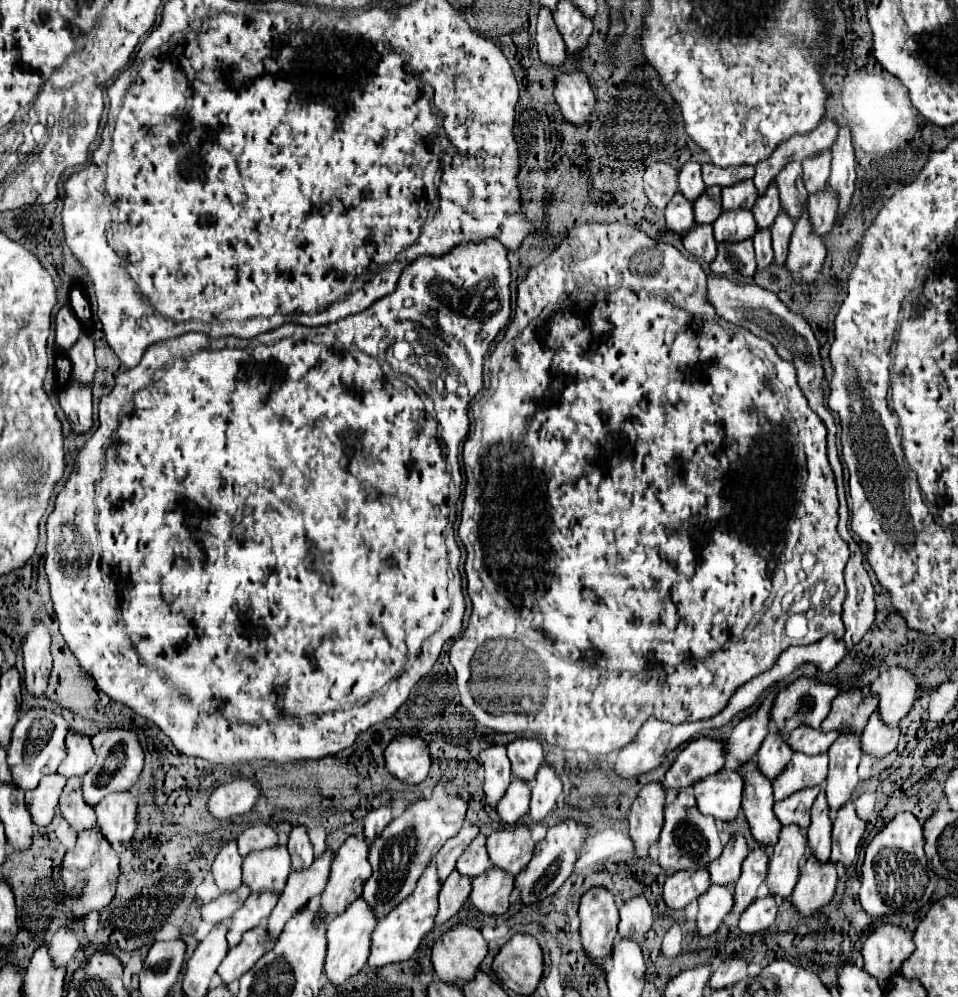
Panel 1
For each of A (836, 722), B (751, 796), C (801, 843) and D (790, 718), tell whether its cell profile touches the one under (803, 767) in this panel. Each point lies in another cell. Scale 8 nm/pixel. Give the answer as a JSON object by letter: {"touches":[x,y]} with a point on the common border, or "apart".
{"A":"apart","B":{"touches":[772,790]},"C":"apart","D":"apart"}

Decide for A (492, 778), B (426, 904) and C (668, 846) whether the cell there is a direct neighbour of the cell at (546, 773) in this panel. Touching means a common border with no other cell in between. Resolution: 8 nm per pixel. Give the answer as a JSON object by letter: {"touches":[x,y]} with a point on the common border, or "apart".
{"A":"apart","B":"apart","C":"apart"}

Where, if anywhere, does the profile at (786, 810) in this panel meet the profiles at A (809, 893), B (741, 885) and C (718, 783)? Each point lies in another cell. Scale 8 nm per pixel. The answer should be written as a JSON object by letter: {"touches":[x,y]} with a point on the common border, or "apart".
{"A":"apart","B":"apart","C":"apart"}

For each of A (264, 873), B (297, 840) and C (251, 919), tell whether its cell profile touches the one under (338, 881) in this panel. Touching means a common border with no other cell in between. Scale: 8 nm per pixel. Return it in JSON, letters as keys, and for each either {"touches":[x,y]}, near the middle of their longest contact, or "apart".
{"A":"apart","B":"apart","C":"apart"}

